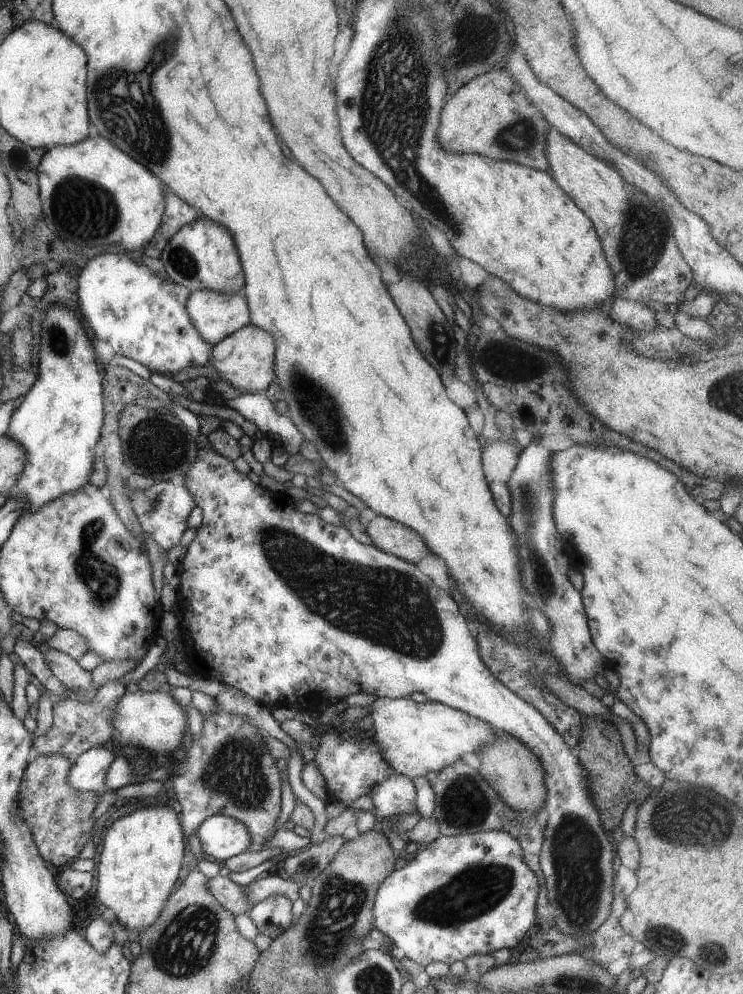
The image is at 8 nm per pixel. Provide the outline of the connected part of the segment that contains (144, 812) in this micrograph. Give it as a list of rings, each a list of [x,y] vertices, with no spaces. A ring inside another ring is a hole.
[[[144,806],[134,810],[114,821],[102,842],[100,852],[100,864],[98,869],[98,882],[96,882],[96,894],[100,902],[104,903],[112,916],[128,930],[136,930],[139,933],[151,926],[161,914],[166,900],[173,893],[174,884],[178,880],[184,850],[186,848],[185,836],[181,830],[181,822],[176,812],[168,806]]]

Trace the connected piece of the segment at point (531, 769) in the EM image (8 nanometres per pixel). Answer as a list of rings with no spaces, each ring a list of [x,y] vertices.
[[[502,731],[493,742],[480,749],[480,775],[499,795],[499,798],[513,810],[537,814],[547,798],[545,777],[541,762],[534,752],[518,738]]]

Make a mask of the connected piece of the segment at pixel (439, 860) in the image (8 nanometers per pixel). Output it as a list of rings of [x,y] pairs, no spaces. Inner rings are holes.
[[[486,830],[462,835],[441,835],[431,844],[422,847],[417,855],[408,857],[407,866],[400,868],[400,870],[395,870],[395,872],[392,872],[392,874],[381,883],[373,907],[373,928],[378,929],[388,936],[394,946],[404,951],[404,955],[406,955],[407,958],[424,967],[433,961],[441,961],[448,965],[457,960],[464,962],[464,960],[471,955],[490,954],[501,948],[512,949],[516,947],[522,941],[522,938],[530,931],[530,928],[535,928],[535,922],[538,921],[536,906],[539,890],[536,874],[527,866],[523,856],[523,849],[517,840],[509,833],[498,830]]]

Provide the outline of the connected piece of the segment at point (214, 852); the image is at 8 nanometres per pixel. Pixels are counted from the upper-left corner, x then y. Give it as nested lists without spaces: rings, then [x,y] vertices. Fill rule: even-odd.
[[[223,815],[209,817],[197,830],[202,851],[221,862],[245,852],[255,841],[242,822]]]

